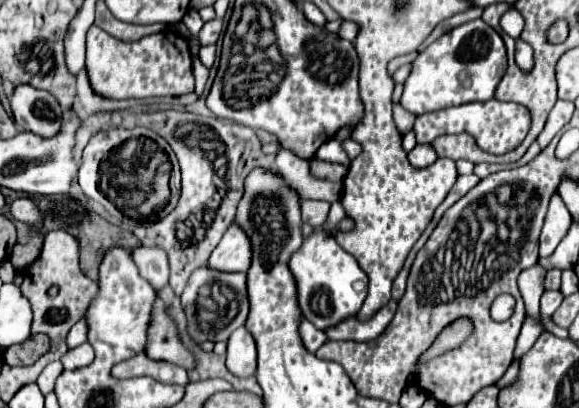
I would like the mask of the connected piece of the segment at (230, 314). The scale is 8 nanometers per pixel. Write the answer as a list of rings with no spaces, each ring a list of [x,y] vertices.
[[[196,269],[182,293],[182,307],[186,313],[186,333],[194,343],[226,341],[234,329],[244,325],[246,303],[246,275],[244,273],[210,273],[210,269]]]

